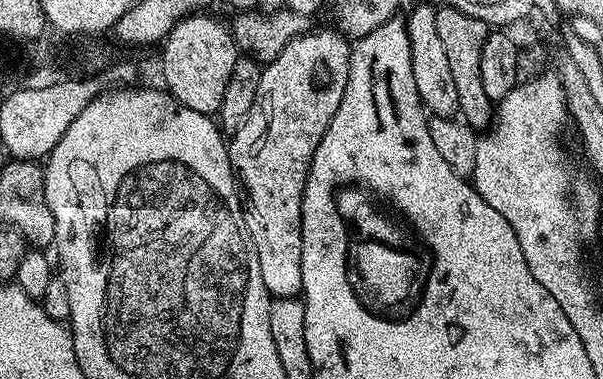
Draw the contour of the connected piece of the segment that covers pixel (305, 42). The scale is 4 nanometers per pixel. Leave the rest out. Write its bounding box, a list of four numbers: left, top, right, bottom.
[228,28,351,298]

